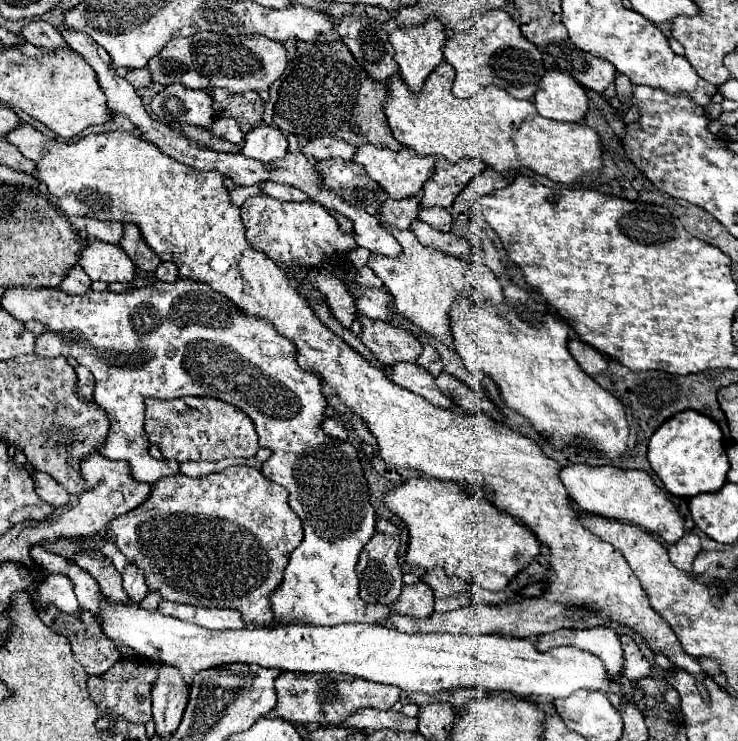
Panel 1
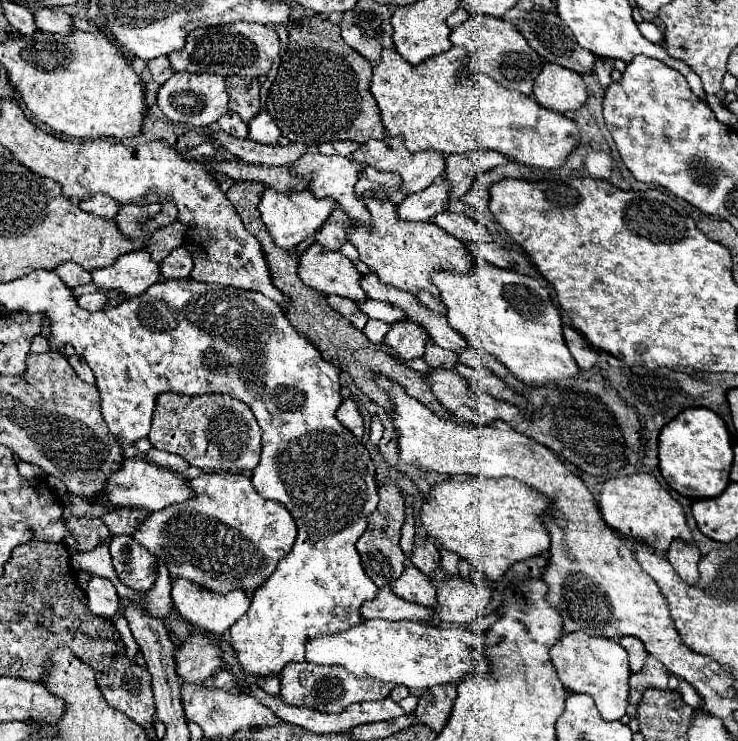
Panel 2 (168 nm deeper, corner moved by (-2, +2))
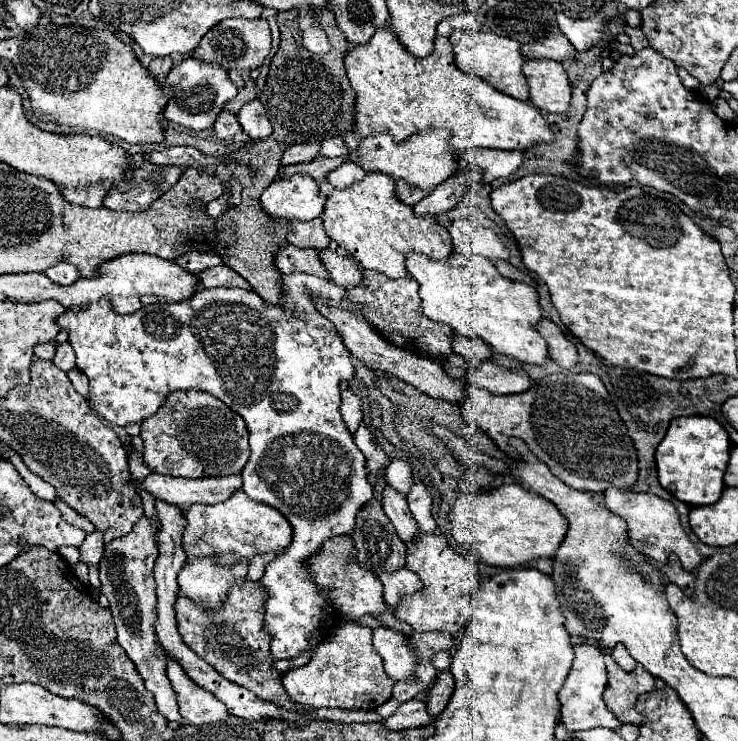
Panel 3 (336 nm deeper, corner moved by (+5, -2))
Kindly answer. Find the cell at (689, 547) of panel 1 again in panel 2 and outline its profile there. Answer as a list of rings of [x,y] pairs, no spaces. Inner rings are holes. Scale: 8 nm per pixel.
[[[675,540],[671,548],[667,550],[667,560],[675,568],[675,572],[691,586],[697,584],[699,580],[699,570],[697,564],[701,560],[701,552],[695,544],[685,544],[681,540]]]

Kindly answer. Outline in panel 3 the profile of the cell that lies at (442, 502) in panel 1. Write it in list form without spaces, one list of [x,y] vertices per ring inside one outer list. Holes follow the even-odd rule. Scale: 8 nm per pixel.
[[[504,484],[504,486],[492,488],[488,492],[480,492],[478,496],[462,494],[454,500],[454,504],[448,512],[448,530],[450,530],[452,538],[456,540],[456,544],[478,552],[486,566],[512,568],[512,566],[520,566],[520,564],[540,560],[540,558],[554,558],[554,554],[566,534],[566,528],[568,528],[568,524],[564,522],[564,518],[560,516],[558,508],[552,502],[538,496],[536,492],[524,490],[520,484]]]

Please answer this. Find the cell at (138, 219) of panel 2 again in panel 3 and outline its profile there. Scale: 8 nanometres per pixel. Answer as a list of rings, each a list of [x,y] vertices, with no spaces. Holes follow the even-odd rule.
[[[142,160],[136,168],[136,186],[132,190],[110,190],[104,198],[104,206],[110,210],[144,212],[154,200],[158,200],[174,182],[178,182],[182,168],[160,166]]]

